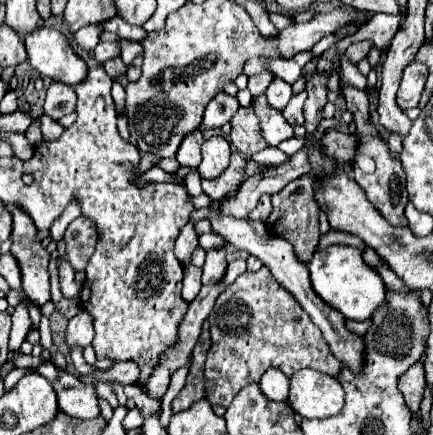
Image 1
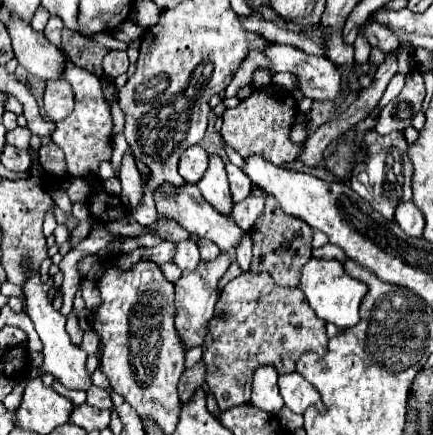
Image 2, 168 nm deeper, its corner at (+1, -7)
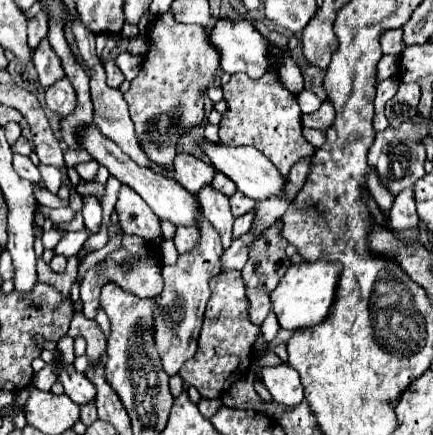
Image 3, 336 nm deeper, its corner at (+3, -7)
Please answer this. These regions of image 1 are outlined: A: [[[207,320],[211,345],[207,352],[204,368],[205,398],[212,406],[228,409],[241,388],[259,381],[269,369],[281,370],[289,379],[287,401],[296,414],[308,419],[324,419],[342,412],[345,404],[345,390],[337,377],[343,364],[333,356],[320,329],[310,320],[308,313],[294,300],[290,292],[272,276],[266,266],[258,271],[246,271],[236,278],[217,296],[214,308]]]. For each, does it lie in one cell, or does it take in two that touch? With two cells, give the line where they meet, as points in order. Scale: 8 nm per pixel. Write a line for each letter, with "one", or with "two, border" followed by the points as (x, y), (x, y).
A: two, border (336, 377), (325, 372), (304, 368), (297, 371), (289, 379)

